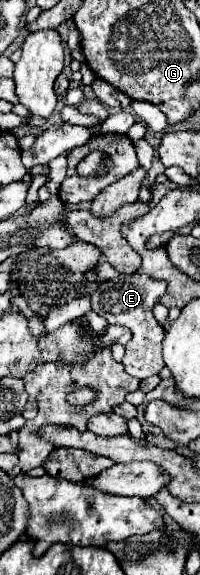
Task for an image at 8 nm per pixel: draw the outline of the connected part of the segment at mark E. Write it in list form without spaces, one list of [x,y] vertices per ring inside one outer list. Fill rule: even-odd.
[[[132,273],[132,275],[120,275],[118,279],[108,279],[102,281],[92,295],[92,309],[106,317],[110,325],[124,325],[132,331],[132,339],[126,345],[126,355],[122,359],[122,365],[128,375],[136,379],[148,379],[152,375],[158,375],[160,369],[164,367],[162,361],[162,339],[164,339],[164,329],[160,323],[154,319],[154,305],[160,301],[160,297],[166,291],[166,283],[162,279],[152,279],[152,275],[144,273]]]

